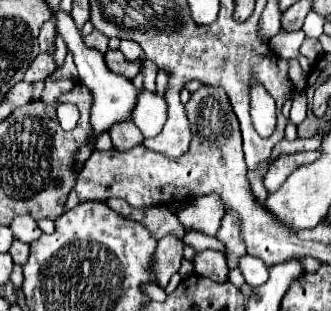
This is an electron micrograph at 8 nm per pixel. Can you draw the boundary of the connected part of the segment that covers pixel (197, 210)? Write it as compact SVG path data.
M216 195L196 197L192 203L182 205L176 211L176 217L186 231L202 231L214 237L224 217L224 205L216 199Z

